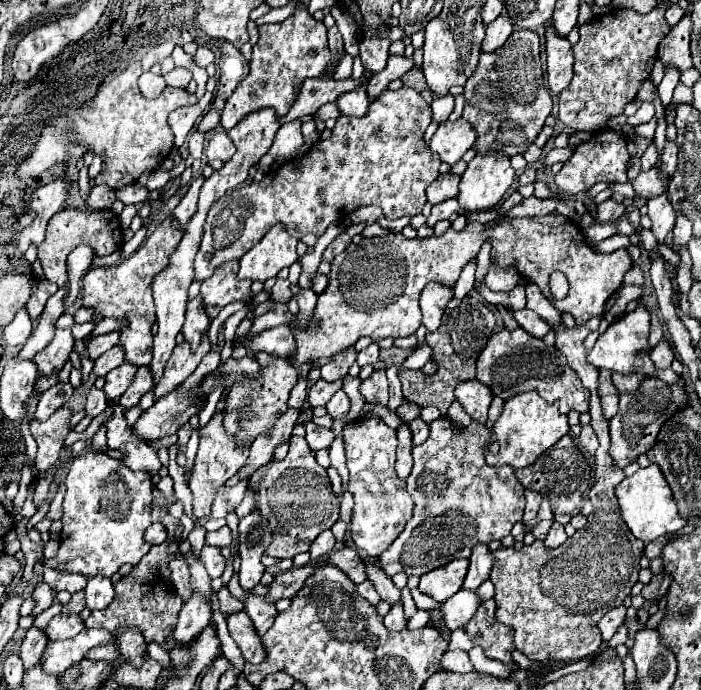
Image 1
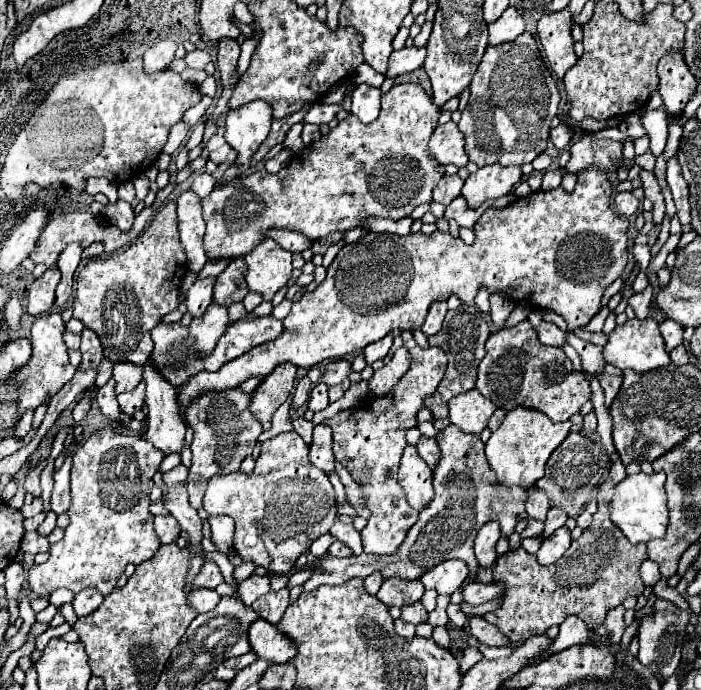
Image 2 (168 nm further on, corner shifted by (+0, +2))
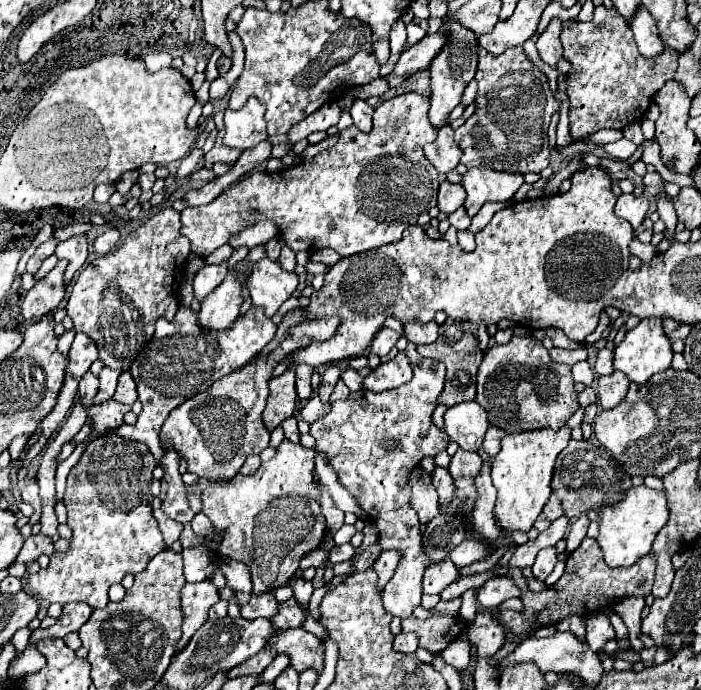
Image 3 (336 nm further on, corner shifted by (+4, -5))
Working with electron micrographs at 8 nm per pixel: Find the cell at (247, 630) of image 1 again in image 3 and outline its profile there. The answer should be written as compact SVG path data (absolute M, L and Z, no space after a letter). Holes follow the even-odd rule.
M304 628L282 630L282 634L270 638L268 648L274 648L276 652L286 652L290 656L290 664L298 672L312 668L322 674L324 670L324 642Z

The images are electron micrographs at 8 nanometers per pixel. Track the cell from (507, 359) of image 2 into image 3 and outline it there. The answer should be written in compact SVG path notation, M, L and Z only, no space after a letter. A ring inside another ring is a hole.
M514 336L508 344L486 350L478 370L476 402L488 412L490 424L508 434L540 428L560 430L580 406L570 366L550 360L548 350L532 336Z

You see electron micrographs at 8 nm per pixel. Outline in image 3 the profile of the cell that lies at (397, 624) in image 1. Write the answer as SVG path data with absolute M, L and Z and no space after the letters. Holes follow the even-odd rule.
M398 634L396 638L394 638L394 646L392 646L396 652L402 652L402 654L412 654L412 652L416 652L416 648L418 648L418 638L416 638L416 634Z

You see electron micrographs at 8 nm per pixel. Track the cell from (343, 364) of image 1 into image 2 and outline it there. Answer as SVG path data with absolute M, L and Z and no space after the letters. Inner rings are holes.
M336 359L336 361L330 361L324 369L324 375L322 375L322 381L332 387L332 385L338 385L342 383L348 375L350 375L350 361L346 359Z

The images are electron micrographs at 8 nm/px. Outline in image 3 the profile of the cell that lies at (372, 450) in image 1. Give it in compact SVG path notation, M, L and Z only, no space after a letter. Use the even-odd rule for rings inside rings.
M408 344L406 356L414 372L408 384L380 392L380 396L364 388L352 392L348 400L332 402L332 410L310 426L316 450L326 456L326 462L338 474L338 482L358 500L370 520L374 520L380 532L380 546L384 550L394 548L402 552L394 579L382 591L384 609L398 618L412 616L412 610L420 606L422 574L430 564L422 550L418 514L410 506L410 470L418 468L424 458L434 458L438 452L446 450L450 442L446 430L440 430L432 422L432 412L438 406L436 400L444 388L442 362L422 358L416 352L416 344Z

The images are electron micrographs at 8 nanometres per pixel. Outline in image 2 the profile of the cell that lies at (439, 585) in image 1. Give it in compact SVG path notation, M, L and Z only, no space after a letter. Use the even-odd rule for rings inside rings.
M444 561L426 571L420 581L426 589L436 589L438 595L452 595L468 577L468 567L462 561Z

